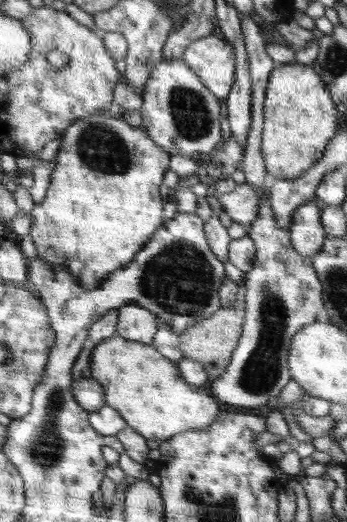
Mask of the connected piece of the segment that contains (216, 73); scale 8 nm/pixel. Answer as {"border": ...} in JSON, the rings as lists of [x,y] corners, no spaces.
{"border":[[[218,34],[193,40],[181,56],[210,91],[225,102],[236,82],[234,46]]]}

